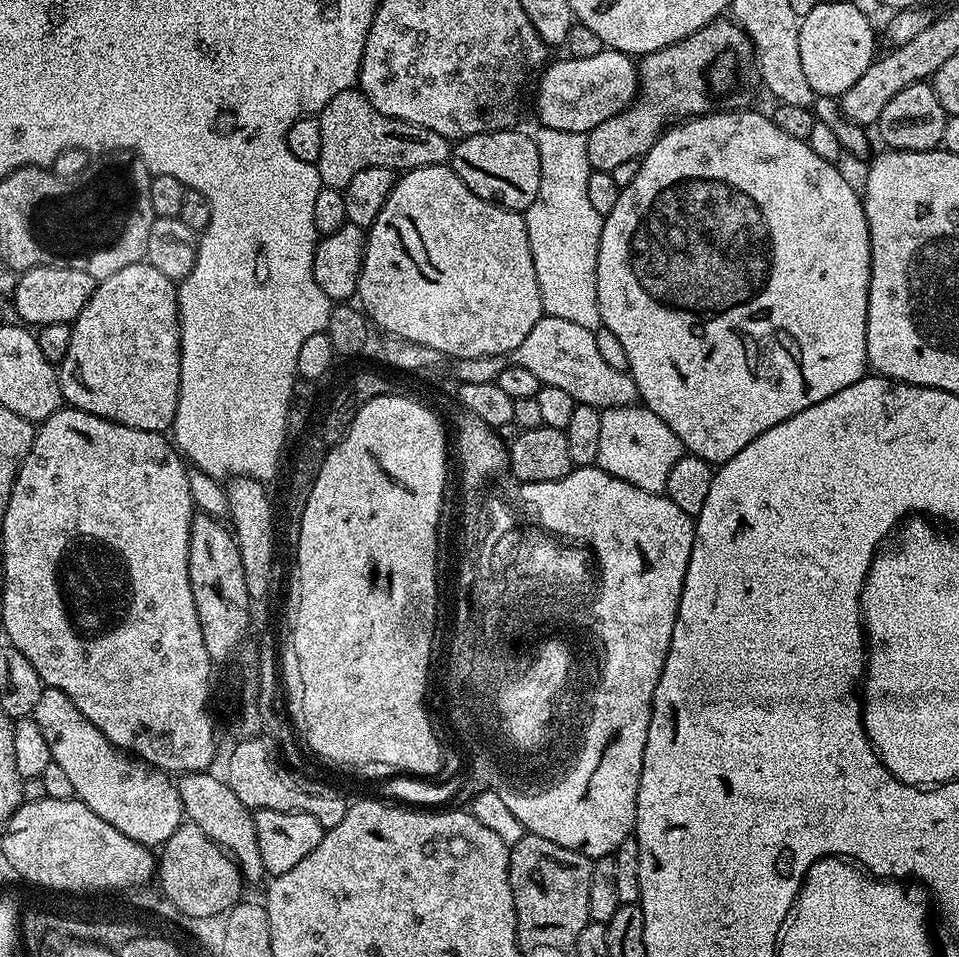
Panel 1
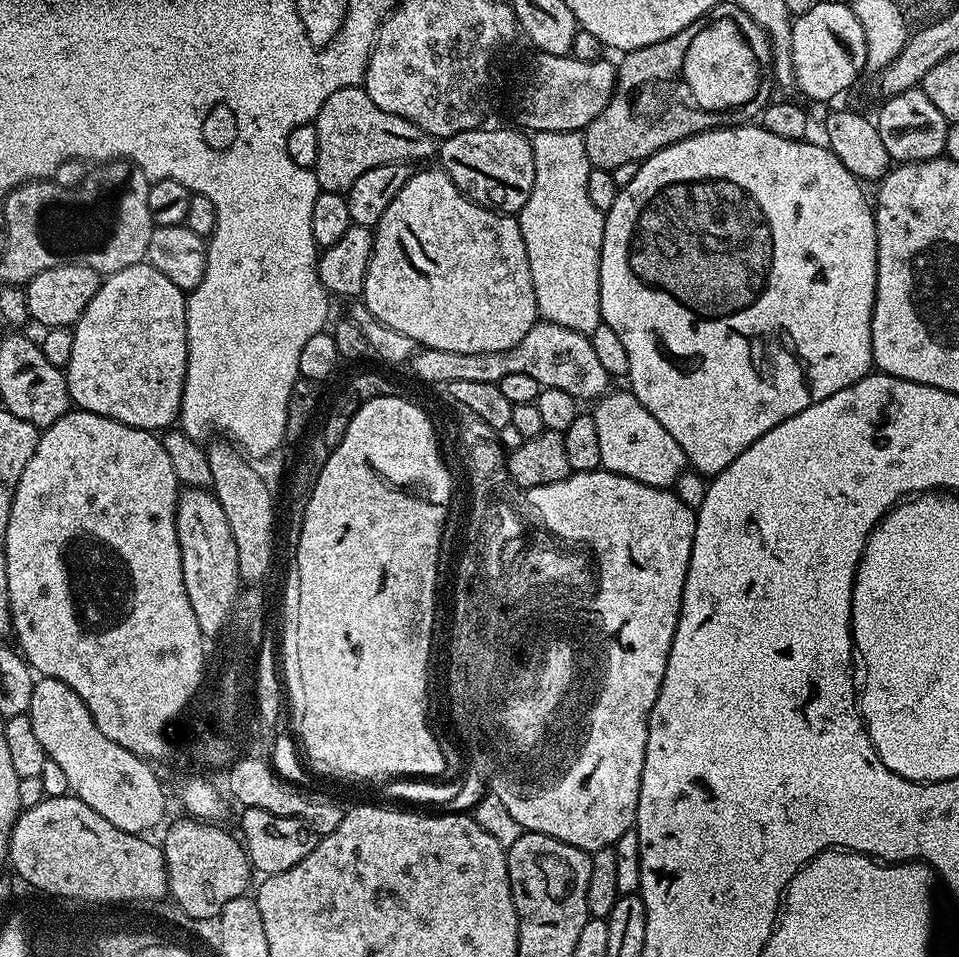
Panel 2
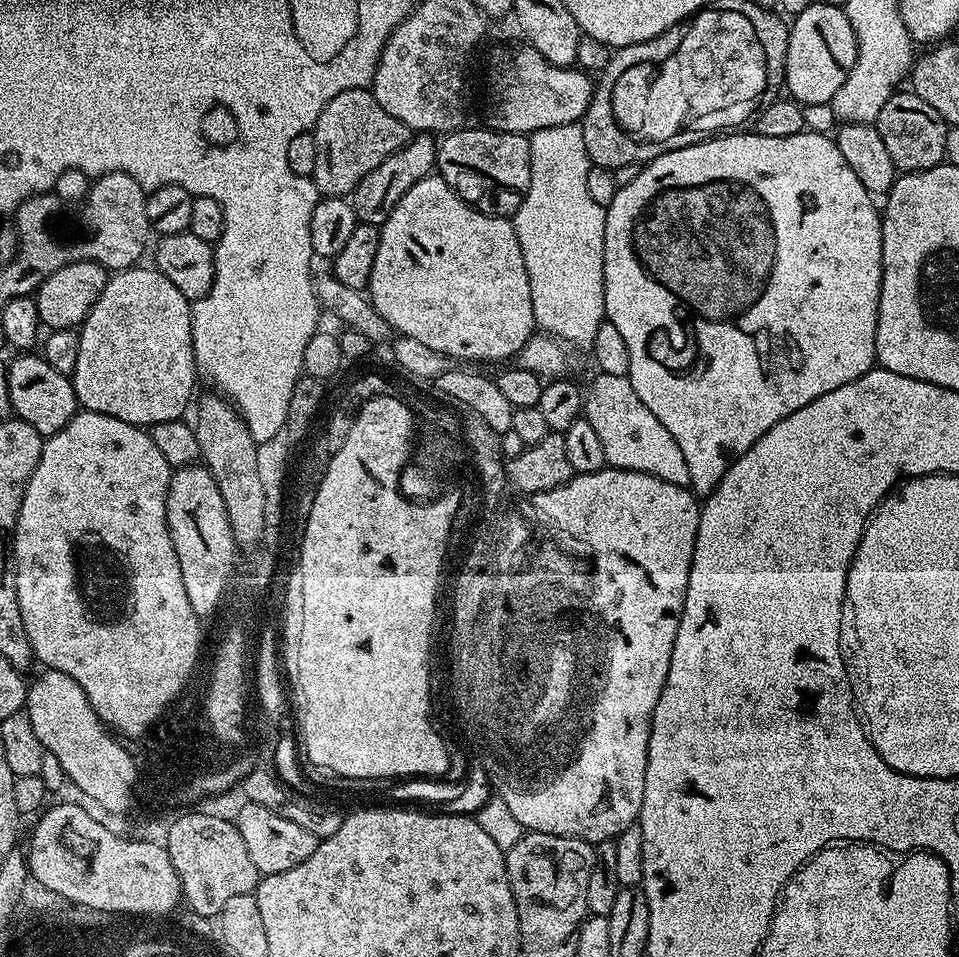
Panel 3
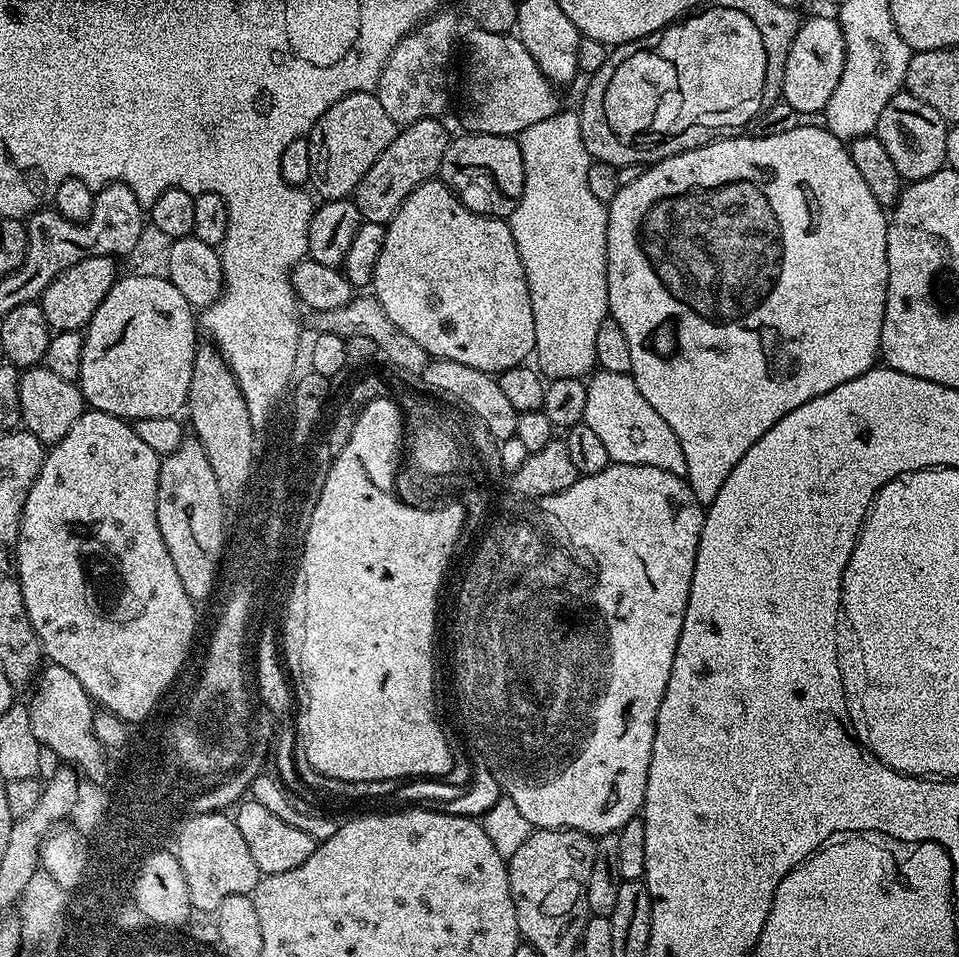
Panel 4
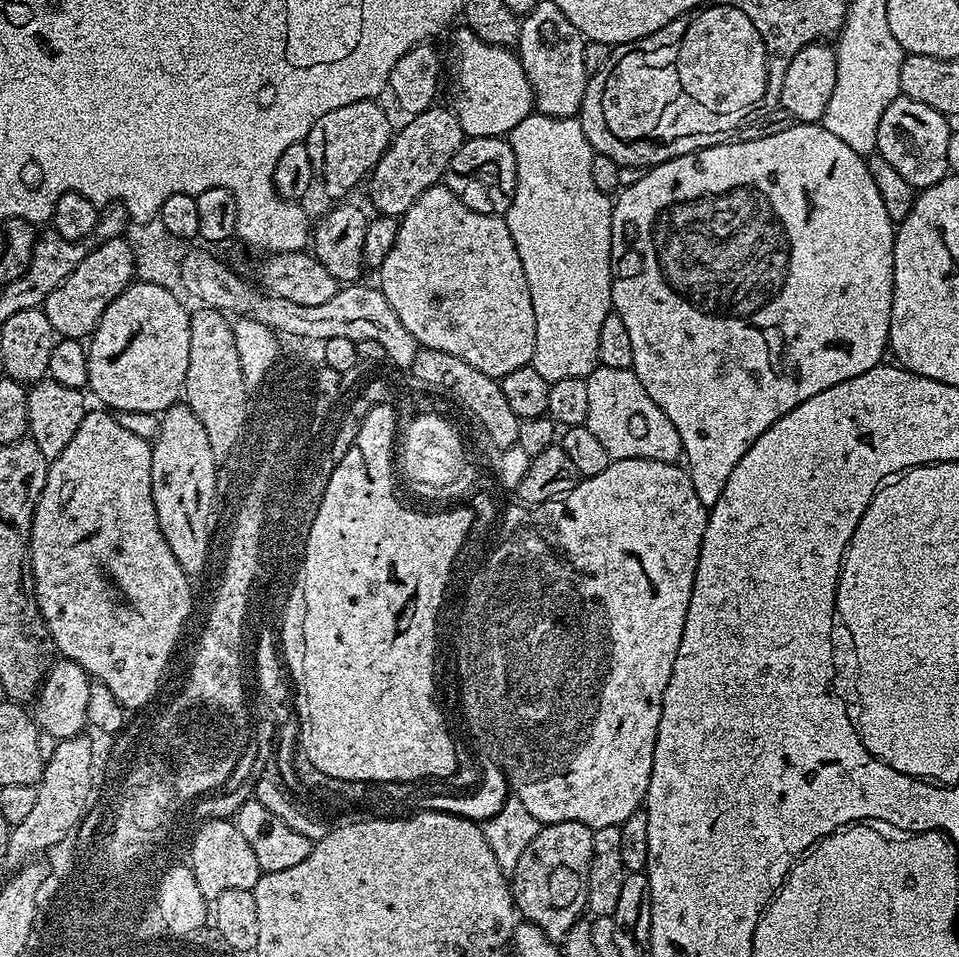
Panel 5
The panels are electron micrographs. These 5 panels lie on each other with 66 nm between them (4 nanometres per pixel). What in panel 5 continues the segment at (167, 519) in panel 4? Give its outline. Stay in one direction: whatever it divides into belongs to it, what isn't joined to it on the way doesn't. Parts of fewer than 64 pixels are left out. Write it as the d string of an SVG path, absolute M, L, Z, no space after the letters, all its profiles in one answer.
M177 402L160 416L160 432L151 445L150 478L158 526L170 546L170 554L178 558L178 566L182 566L189 578L196 578L208 564L208 555L212 552L212 531L216 528L218 477L210 438L206 438L206 430L202 422L198 422L198 414L194 414L187 404Z

